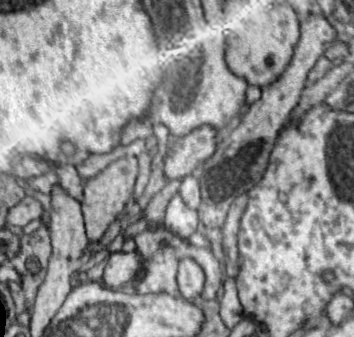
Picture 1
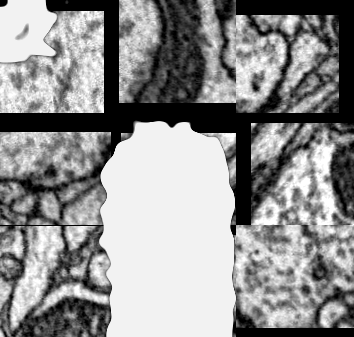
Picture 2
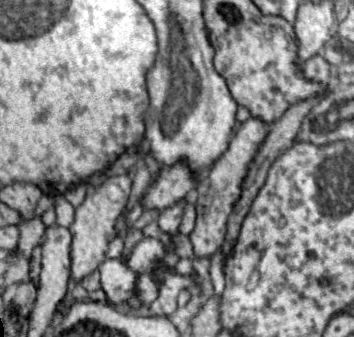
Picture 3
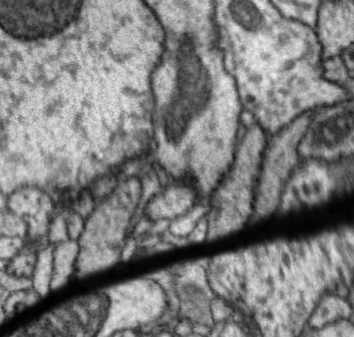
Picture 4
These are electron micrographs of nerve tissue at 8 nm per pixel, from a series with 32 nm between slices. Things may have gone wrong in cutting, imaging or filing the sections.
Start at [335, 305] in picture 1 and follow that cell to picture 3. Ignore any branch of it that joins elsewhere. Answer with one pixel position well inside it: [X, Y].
[342, 325]

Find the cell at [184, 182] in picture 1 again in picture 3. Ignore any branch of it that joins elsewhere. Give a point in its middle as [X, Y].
[189, 216]

